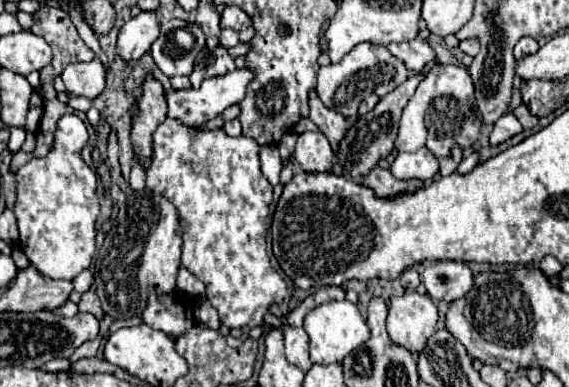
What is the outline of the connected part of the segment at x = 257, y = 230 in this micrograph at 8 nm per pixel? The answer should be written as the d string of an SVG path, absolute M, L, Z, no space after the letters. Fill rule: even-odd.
M167 118L165 122L161 122L157 126L157 130L153 132L153 160L151 166L147 170L147 190L153 192L161 192L165 198L169 198L177 210L179 210L179 218L183 222L183 256L181 256L181 266L185 266L193 276L197 276L205 286L207 286L207 298L213 304L213 308L217 308L221 322L230 329L238 329L243 326L257 326L263 324L263 314L267 312L269 304L275 302L275 296L287 296L287 284L285 280L271 268L269 256L267 256L267 246L265 246L265 236L267 230L271 226L271 200L273 200L273 186L267 182L267 178L261 174L259 168L259 144L253 138L247 136L239 136L239 138L231 138L227 136L223 130L199 130L199 128L187 128L183 126L179 120Z

